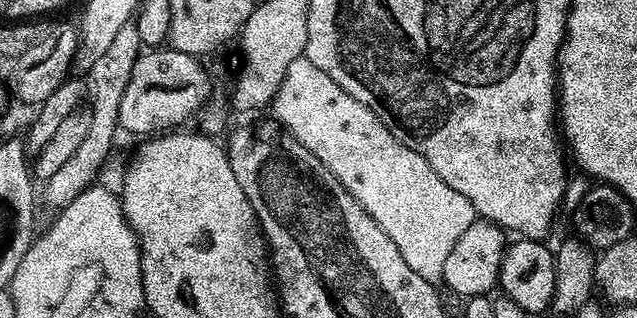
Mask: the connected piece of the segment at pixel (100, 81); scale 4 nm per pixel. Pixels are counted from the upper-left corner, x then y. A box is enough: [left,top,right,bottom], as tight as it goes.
[45,24,143,208]

